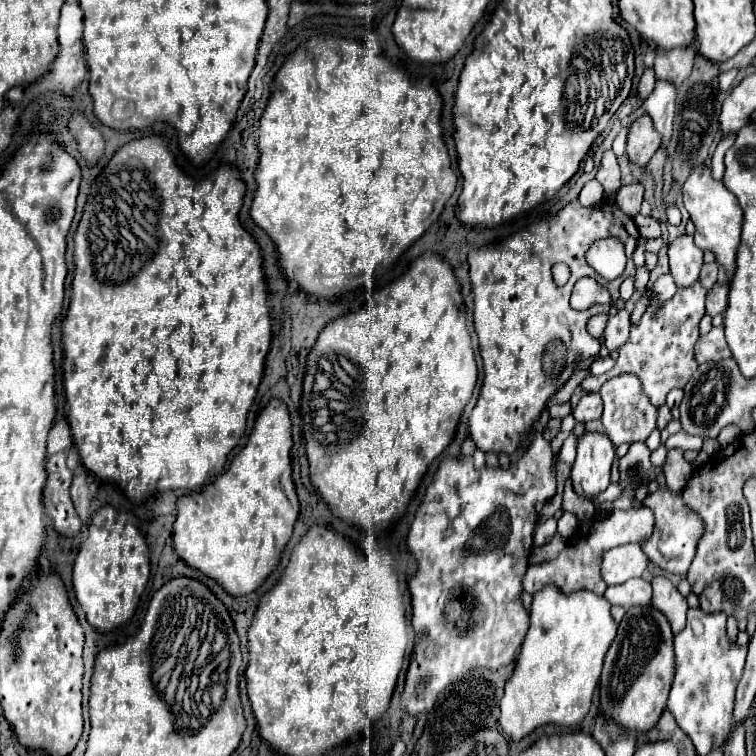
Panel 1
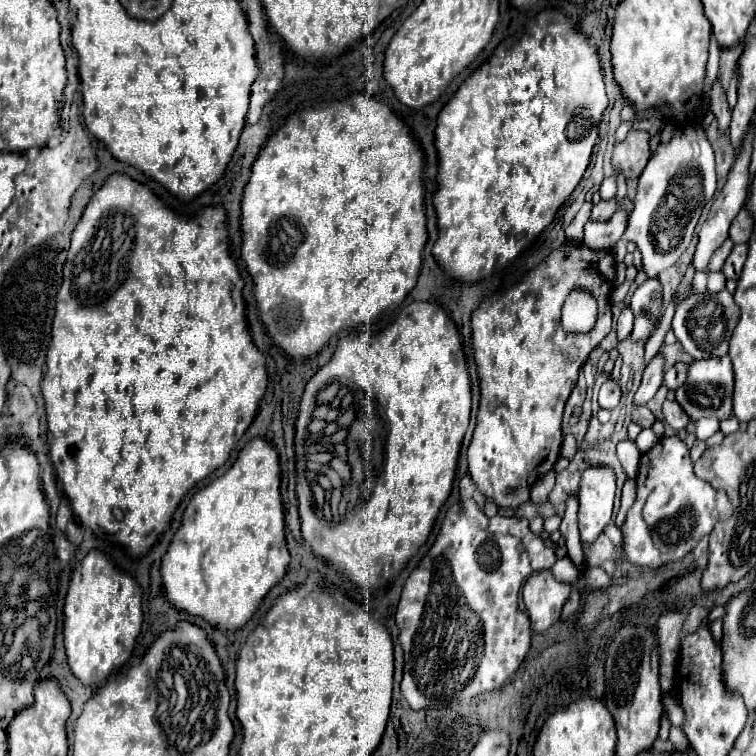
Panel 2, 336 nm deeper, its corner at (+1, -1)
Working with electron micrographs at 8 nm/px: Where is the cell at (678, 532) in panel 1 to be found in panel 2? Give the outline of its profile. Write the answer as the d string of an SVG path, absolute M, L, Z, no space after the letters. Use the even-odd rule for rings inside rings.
M679 436L661 438L641 456L637 474L637 500L629 508L621 526L623 548L633 564L659 568L667 562L681 560L701 538L709 536L717 522L733 516L733 506L723 490L713 490L693 474L689 448Z

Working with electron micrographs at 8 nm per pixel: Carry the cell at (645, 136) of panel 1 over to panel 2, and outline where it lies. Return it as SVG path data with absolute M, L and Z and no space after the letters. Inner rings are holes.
M631 130L625 142L617 144L613 150L613 168L621 170L625 178L639 178L649 162L649 134Z

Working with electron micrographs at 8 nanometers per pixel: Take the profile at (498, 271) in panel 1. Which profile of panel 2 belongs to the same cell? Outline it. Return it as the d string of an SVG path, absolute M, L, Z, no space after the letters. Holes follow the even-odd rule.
M565 242L553 250L539 266L527 272L520 282L505 292L485 296L481 304L471 314L473 330L473 354L481 380L481 402L477 426L467 450L469 474L475 486L497 506L519 506L529 500L531 484L549 472L559 458L559 448L563 442L561 416L563 406L577 382L581 364L587 360L593 348L609 334L611 330L611 306L609 296L615 282L615 254L611 250L591 250L583 242ZM583 286L587 288L597 304L599 316L595 328L587 336L569 336L561 330L561 306L567 294Z

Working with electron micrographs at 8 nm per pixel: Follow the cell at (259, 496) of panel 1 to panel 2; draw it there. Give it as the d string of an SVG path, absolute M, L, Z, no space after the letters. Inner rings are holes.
M253 438L221 478L191 498L183 514L183 522L169 544L161 566L163 590L175 608L181 608L193 616L201 616L221 630L235 630L249 622L263 596L283 578L289 564L279 476L281 470L275 446L265 438Z

